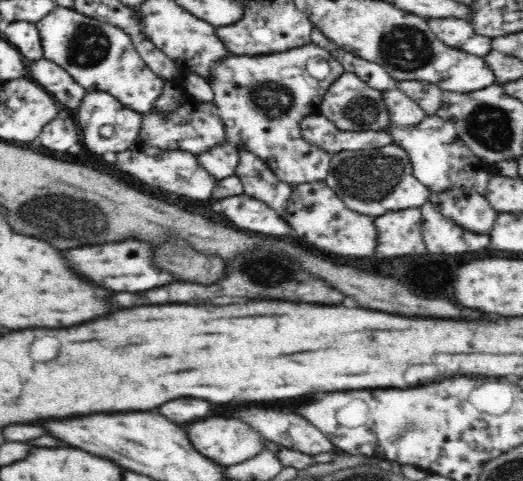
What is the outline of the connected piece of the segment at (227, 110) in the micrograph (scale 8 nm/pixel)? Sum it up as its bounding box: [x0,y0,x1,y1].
[210,43,345,186]

